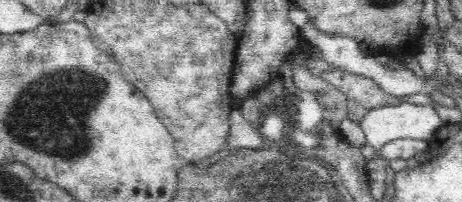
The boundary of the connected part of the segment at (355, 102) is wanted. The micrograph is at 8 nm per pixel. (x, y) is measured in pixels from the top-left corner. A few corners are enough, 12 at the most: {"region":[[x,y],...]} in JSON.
{"region":[[337,69],[321,77],[344,92],[347,118],[400,103],[376,82]]}

